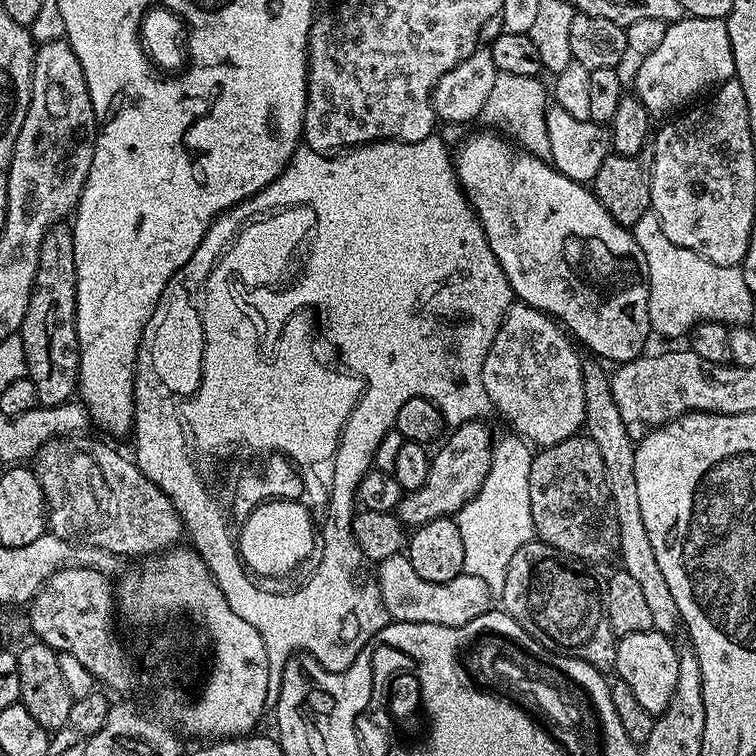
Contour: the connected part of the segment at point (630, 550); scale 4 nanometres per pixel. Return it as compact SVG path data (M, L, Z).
M590 362L584 364L583 370L583 400L584 400L584 428L586 429L586 435L596 443L598 446L598 450L602 454L602 466L606 470L606 486L608 487L608 494L612 502L612 511L616 517L616 525L618 526L618 530L620 531L620 546L618 549L618 558L621 559L624 564L622 564L622 570L626 574L631 574L631 576L637 580L640 585L640 588L643 591L644 597L646 597L646 602L650 609L650 614L654 617L654 622L652 623L653 629L657 632L662 632L665 634L672 634L672 631L677 627L678 629L681 627L682 621L680 619L680 611L678 610L678 606L674 606L674 598L670 594L670 586L666 586L666 578L662 575L662 569L658 566L658 558L654 558L654 546L650 546L650 534L646 534L646 526L642 522L642 506L638 503L638 485L634 478L634 454L636 453L637 441L630 439L628 436L628 431L626 430L626 422L622 422L622 414L618 414L618 406L613 402L613 392L612 385L609 373L606 371L604 373L605 365L600 362L592 362L596 364L590 364Z

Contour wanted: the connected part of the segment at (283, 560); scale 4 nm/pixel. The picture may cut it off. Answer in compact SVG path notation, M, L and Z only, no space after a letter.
M273 499L255 508L238 530L237 551L244 566L258 575L282 576L293 573L316 548L316 528L301 501Z

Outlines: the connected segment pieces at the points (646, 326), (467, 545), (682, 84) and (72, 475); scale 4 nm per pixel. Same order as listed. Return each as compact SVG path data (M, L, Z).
M484 131L474 133L461 146L460 153L455 153L456 177L480 219L494 258L498 258L510 282L513 297L521 304L548 313L581 345L584 343L596 355L593 357L604 362L613 360L616 366L637 360L647 349L644 347L652 323L648 313L648 267L635 235L610 218L591 187L566 178L547 159L521 154L503 135Z
M507 434L495 441L492 465L474 498L455 517L462 534L462 547L466 549L464 572L482 578L493 594L498 594L506 582L510 558L526 542L534 538L536 527L530 514L530 466L533 449L521 437Z
M697 16L668 25L661 45L637 64L640 64L636 68L636 76L640 79L638 95L649 114L668 112L671 108L683 109L683 104L694 99L703 88L715 89L736 74L727 23Z
M88 434L57 436L46 442L36 451L34 471L48 507L47 531L66 542L104 548L121 558L142 558L185 539L178 510L141 474L135 459L127 460L118 449L91 440Z

